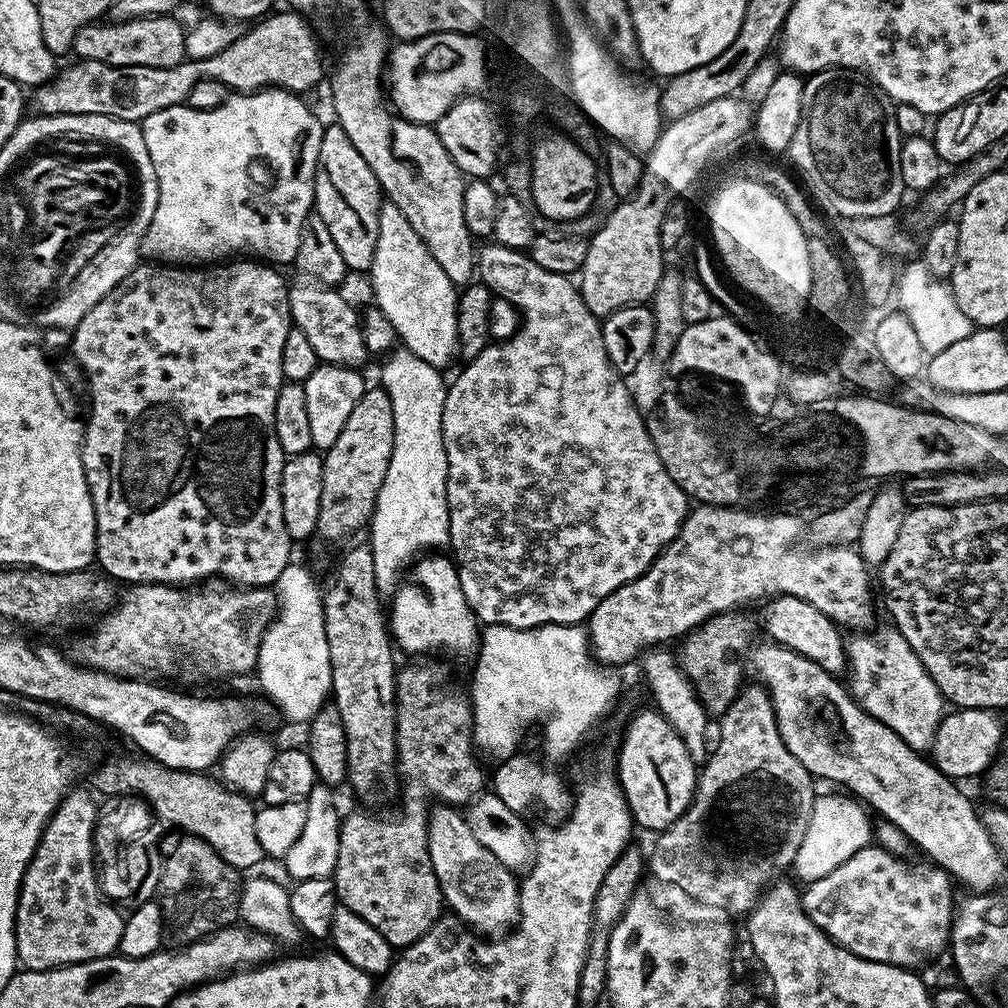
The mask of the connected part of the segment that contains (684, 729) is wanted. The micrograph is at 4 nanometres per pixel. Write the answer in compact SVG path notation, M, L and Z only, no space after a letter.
M656 646L643 653L644 680L648 683L653 698L656 699L655 711L664 716L669 726L678 734L678 738L682 738L682 746L686 746L690 758L703 762L709 757L706 750L705 729L710 714L704 708L700 697L696 695L696 690L688 681L688 676L681 670L679 659L673 653L671 656L670 653L664 651L668 650Z

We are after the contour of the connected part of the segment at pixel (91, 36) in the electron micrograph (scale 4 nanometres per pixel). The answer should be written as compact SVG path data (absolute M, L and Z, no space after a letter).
M171 15L147 16L141 20L93 22L76 35L74 52L80 60L106 62L110 66L162 66L173 68L186 59L185 29Z

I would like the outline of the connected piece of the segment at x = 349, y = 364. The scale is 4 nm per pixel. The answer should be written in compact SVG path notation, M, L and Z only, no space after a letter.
M300 282L304 284L293 283L288 289L288 309L292 311L292 322L295 327L302 330L302 334L306 334L306 338L310 341L310 346L314 346L314 354L317 361L325 364L337 364L343 368L361 367L360 363L370 356L366 342L362 338L362 330L360 329L361 313L355 312L348 305L348 300L344 296L339 296L337 289L332 286L325 286L315 282Z

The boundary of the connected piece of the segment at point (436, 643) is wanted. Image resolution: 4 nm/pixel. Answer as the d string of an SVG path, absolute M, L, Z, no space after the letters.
M424 554L411 565L412 580L428 596L416 596L412 588L404 592L404 596L396 594L391 597L390 604L390 635L395 647L401 653L404 652L424 652L420 654L440 654L445 652L448 656L468 656L471 657L477 651L482 635L481 625L476 619L474 610L470 602L466 602L466 594L462 594L459 571L451 559L444 554Z

